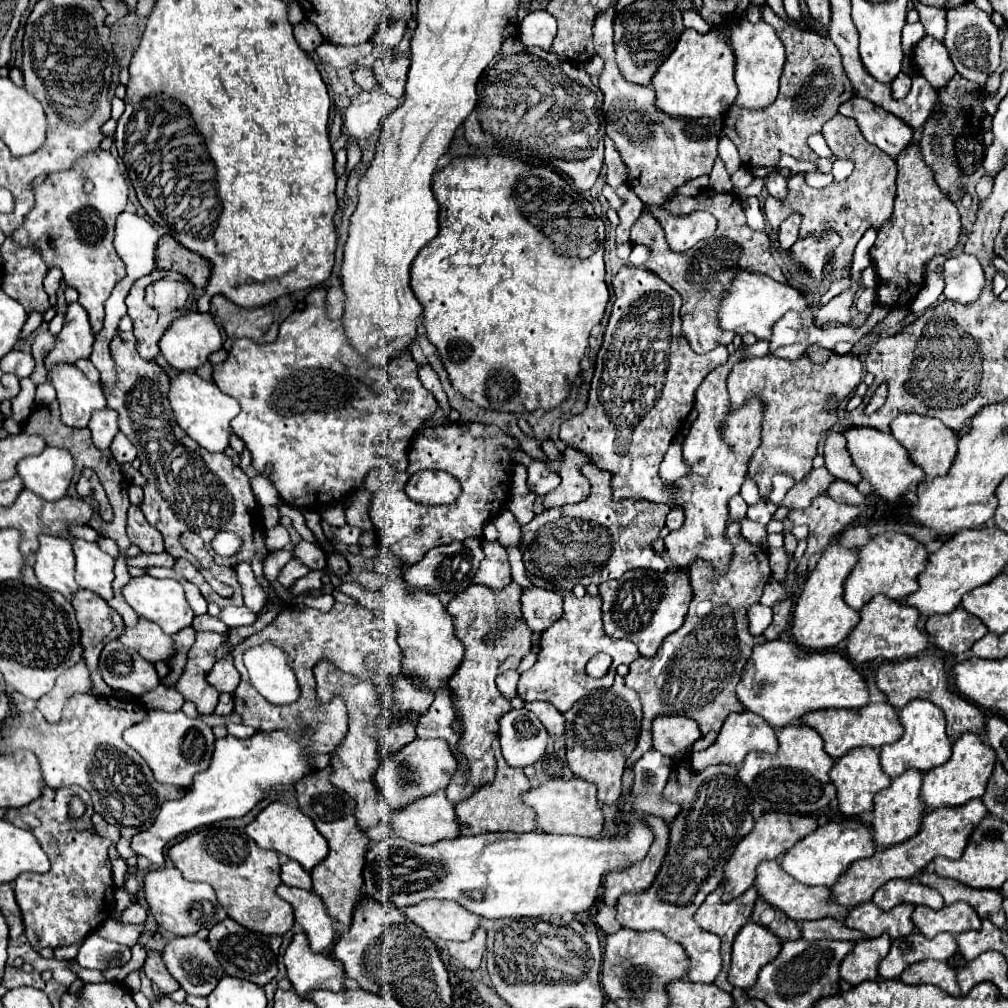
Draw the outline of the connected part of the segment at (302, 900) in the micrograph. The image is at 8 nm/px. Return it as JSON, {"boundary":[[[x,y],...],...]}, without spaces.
{"boundary":[[[280,885],[276,889],[276,895],[292,905],[296,921],[302,925],[304,933],[310,939],[310,949],[314,953],[326,953],[334,943],[336,931],[322,899],[316,893],[288,885]]]}

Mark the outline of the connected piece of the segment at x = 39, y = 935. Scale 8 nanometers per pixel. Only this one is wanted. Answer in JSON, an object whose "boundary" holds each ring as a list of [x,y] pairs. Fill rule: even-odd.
{"boundary":[[[44,787],[42,795],[20,807],[8,809],[4,819],[16,827],[34,833],[42,849],[46,851],[52,869],[44,875],[26,873],[14,881],[14,895],[22,911],[26,937],[36,951],[44,947],[70,947],[82,943],[92,931],[96,931],[106,919],[114,915],[114,883],[108,859],[110,841],[94,835],[90,829],[90,817],[94,815],[90,795],[84,789],[50,789]],[[72,797],[80,797],[86,805],[82,817],[70,817],[68,805]]]}

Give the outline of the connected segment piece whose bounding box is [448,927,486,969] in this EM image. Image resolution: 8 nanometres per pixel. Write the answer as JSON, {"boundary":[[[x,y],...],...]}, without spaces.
{"boundary":[[[480,927],[474,937],[466,943],[456,943],[450,941],[448,943],[448,951],[452,957],[456,957],[464,967],[468,969],[480,969],[482,963],[482,955],[486,951],[486,931]]]}

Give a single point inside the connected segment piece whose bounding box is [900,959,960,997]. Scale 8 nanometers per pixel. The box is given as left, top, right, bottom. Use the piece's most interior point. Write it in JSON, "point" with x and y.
{"point":[929,972]}

